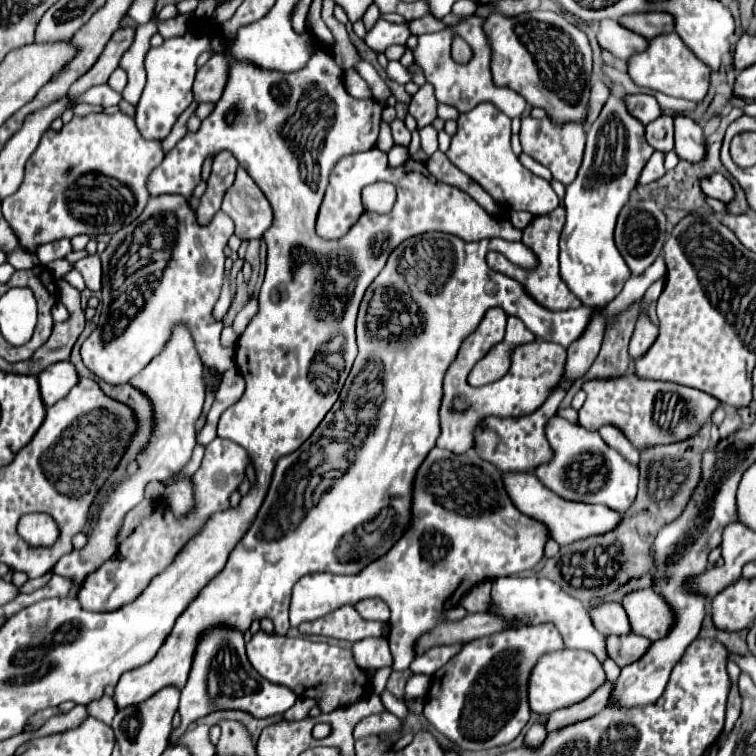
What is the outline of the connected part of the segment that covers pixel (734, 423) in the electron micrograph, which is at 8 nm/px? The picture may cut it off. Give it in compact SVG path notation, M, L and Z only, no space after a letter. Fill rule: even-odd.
M734 412L732 416L726 416L726 418L724 418L724 422L718 426L720 436L724 438L724 436L730 436L732 432L736 432L736 430L740 428L740 422L742 422L742 420L740 420L740 416L738 416L736 412Z

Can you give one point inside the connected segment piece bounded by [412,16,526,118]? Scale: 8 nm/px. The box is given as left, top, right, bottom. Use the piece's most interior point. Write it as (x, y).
(460, 85)

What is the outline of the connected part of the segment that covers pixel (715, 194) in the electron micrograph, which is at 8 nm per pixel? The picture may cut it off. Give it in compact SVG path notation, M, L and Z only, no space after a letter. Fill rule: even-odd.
M710 174L708 178L700 180L700 188L708 198L716 198L722 202L730 202L734 196L730 182L722 174Z

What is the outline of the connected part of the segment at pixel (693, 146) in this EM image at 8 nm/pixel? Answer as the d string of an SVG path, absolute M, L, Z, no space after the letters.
M684 114L674 116L674 152L688 162L700 162L706 156L702 128Z

